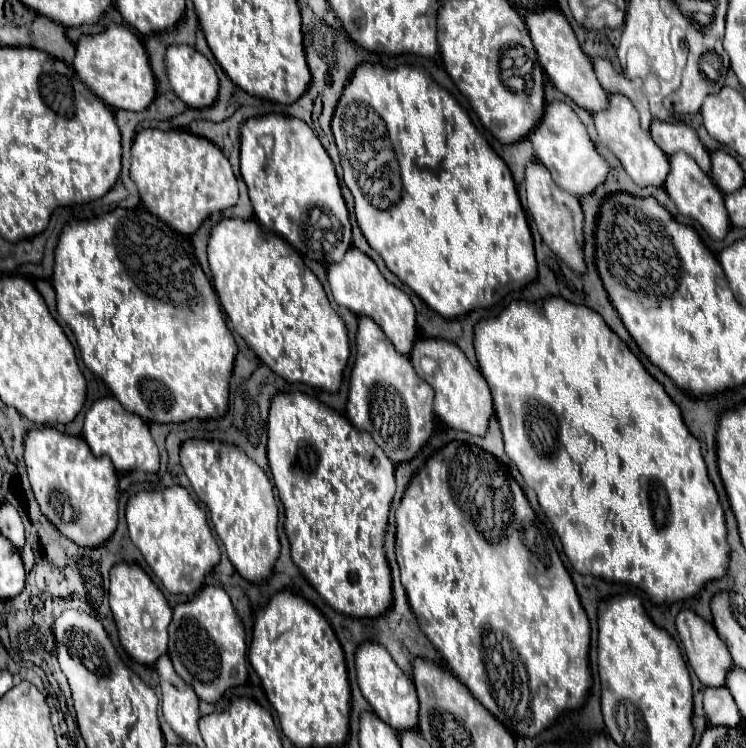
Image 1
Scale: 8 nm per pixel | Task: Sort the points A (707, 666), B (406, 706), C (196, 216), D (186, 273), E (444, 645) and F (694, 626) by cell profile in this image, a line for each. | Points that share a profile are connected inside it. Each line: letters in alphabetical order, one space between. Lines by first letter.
A F
B
C
D
E

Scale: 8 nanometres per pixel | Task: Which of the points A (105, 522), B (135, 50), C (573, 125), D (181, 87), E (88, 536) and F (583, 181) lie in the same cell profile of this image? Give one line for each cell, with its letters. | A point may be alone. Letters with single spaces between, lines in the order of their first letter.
A E
B
C F
D

